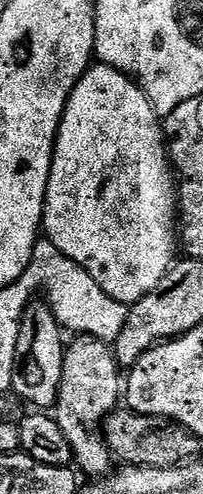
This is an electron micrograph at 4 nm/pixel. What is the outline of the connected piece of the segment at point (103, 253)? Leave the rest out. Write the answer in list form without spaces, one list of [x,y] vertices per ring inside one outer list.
[[[94,64],[89,67],[89,71],[82,76],[81,79],[75,84],[75,88],[71,92],[71,96],[67,100],[67,108],[61,117],[61,127],[57,133],[57,143],[53,149],[53,163],[51,164],[51,176],[47,184],[47,196],[45,197],[45,216],[43,219],[43,234],[48,242],[55,244],[55,248],[59,248],[59,252],[63,252],[63,256],[67,256],[71,260],[75,260],[75,264],[79,264],[79,268],[83,268],[87,272],[87,276],[91,276],[91,280],[95,280],[95,284],[99,284],[99,288],[103,288],[103,292],[107,292],[107,296],[114,298],[116,302],[123,302],[132,304],[138,302],[141,297],[147,296],[149,292],[156,288],[156,285],[163,280],[166,272],[174,266],[175,259],[179,254],[179,202],[175,197],[175,182],[169,179],[169,170],[171,174],[171,159],[167,153],[167,139],[163,129],[162,119],[159,117],[156,110],[153,109],[152,104],[149,103],[149,98],[137,87],[137,83],[129,78],[123,72],[119,72],[110,66],[103,66]]]

